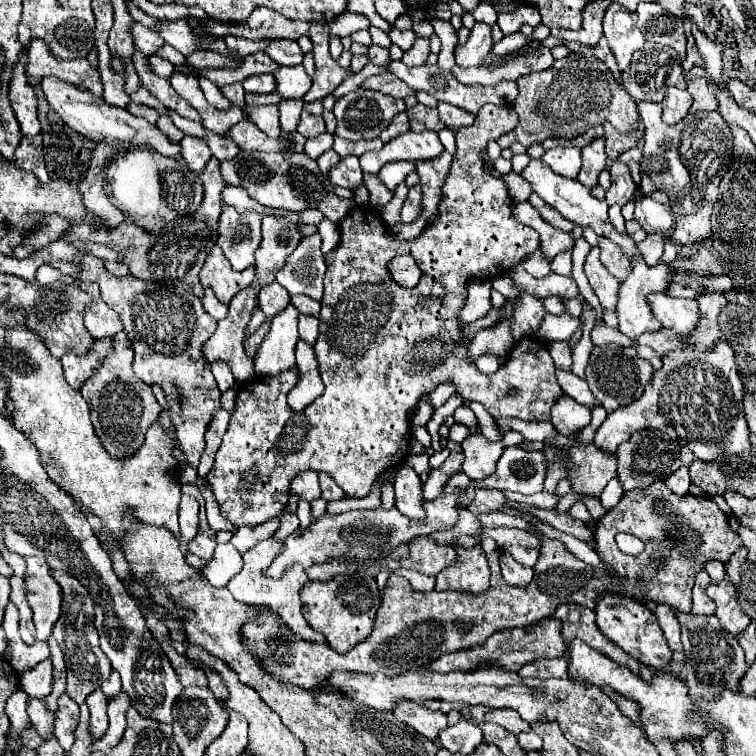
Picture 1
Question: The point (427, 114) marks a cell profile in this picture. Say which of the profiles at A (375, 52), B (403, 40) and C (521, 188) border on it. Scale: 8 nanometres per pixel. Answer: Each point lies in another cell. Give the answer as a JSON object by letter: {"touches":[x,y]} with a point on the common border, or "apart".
{"A":"apart","B":"apart","C":"apart"}

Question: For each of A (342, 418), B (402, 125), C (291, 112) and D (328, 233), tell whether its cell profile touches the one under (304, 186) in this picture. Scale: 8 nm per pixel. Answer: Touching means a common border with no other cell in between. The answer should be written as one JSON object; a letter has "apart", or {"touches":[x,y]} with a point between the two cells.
{"A":{"touches":[346,214]},"B":"apart","C":"apart","D":{"touches":[330,220]}}

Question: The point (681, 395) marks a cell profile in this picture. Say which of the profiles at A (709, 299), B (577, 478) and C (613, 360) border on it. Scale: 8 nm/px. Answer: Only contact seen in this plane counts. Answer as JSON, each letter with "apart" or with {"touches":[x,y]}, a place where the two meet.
{"A":{"touches":[710,346]},"B":{"touches":[601,449]},"C":{"touches":[635,399]}}

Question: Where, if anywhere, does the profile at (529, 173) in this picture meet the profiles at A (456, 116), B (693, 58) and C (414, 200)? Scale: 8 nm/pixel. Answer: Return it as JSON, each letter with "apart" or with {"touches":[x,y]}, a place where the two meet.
{"A":"apart","B":"apart","C":"apart"}

